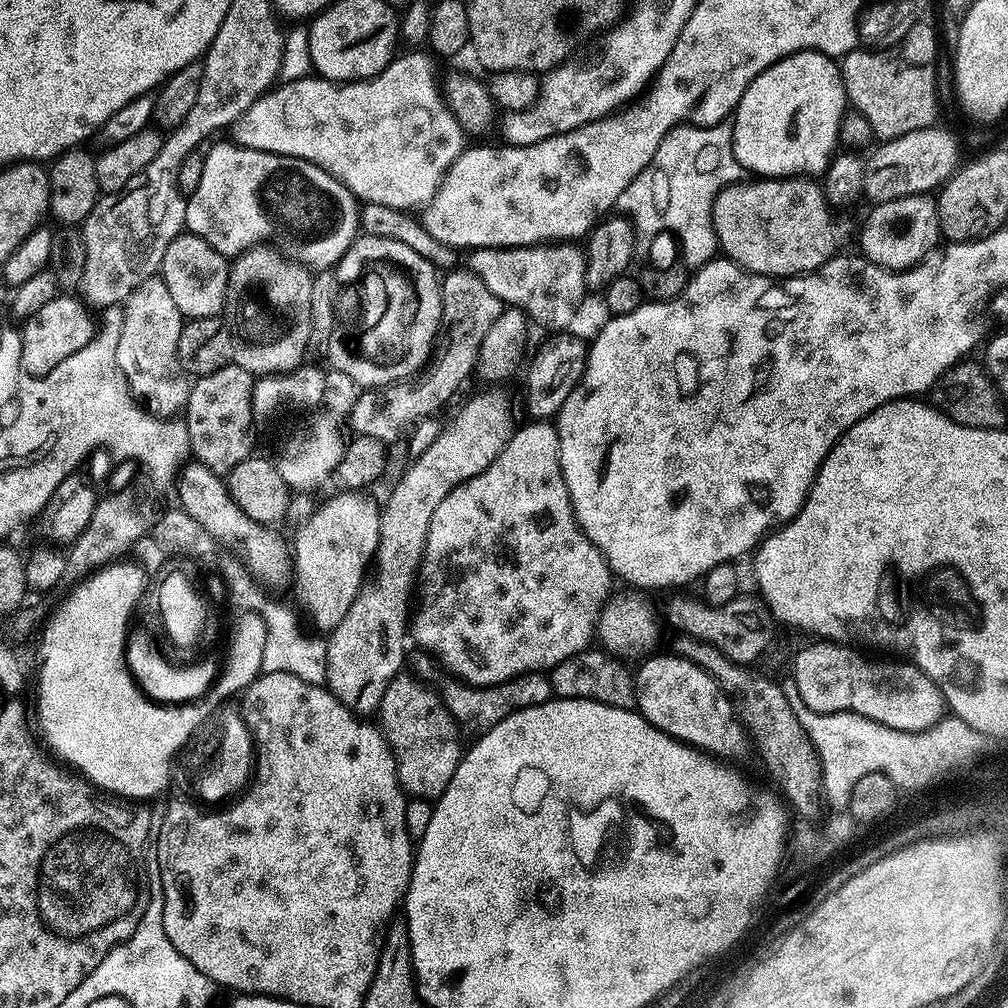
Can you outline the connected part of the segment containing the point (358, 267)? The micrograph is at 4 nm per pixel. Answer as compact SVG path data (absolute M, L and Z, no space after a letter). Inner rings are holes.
M357 235L346 254L335 265L334 271L341 285L356 284L345 291L338 301L338 323L328 336L328 360L344 376L349 376L361 389L380 388L417 375L429 363L441 331L442 298L441 277L436 276L437 265L422 258L410 246L394 242L394 238L374 238Z

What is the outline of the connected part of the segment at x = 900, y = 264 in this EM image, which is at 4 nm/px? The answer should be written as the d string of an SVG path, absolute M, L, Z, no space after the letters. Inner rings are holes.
M931 195L907 196L897 200L885 200L877 203L876 208L864 222L864 229L859 229L859 251L864 259L883 268L903 270L913 268L924 259L927 252L941 243L940 223L936 201Z

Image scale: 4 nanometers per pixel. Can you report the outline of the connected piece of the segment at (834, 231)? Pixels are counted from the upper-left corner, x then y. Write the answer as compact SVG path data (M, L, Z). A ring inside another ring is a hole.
M805 175L785 176L752 178L749 184L744 183L728 184L716 195L712 203L712 225L716 231L719 251L747 272L773 278L804 276L807 272L816 271L826 261L841 255L851 240L853 243L854 228L852 232L851 218L832 209L833 201L815 179Z

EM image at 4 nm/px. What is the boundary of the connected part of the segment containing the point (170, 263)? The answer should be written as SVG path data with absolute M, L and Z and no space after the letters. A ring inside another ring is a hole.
M189 232L176 236L163 254L159 275L173 296L174 304L187 319L217 316L223 311L230 264L205 239Z

